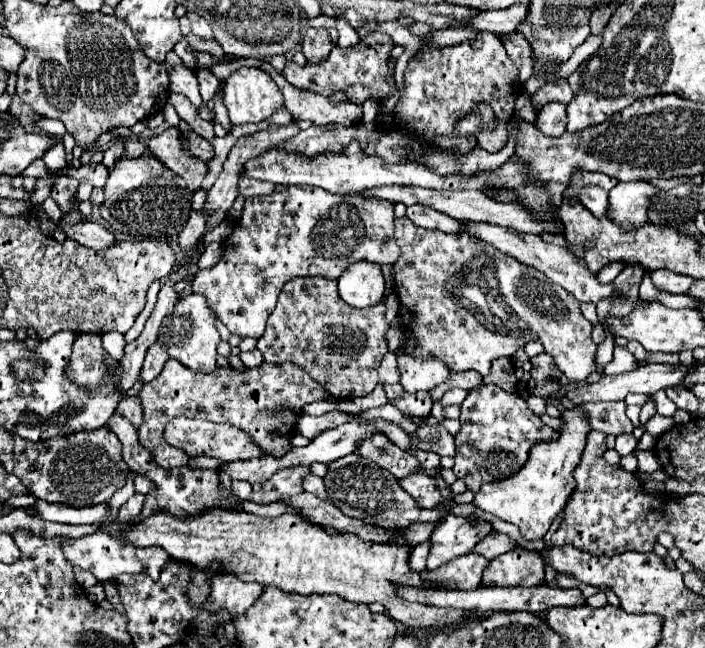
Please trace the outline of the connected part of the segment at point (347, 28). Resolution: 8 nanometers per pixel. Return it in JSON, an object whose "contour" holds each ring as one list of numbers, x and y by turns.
{"contour":[[338,18,338,26,336,28,338,28,338,34,340,34,340,38,338,38,338,46,340,48,354,48,360,42,356,30,344,18]]}

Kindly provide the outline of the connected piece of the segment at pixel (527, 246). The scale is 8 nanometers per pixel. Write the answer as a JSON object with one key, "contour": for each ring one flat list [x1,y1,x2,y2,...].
{"contour":[[462,220,460,222,462,232,484,240,488,244,492,244,494,248,498,248,500,252,520,260,526,266,532,266,540,272,544,272,550,280,554,280,556,284,560,284,562,288,566,288,570,294,574,294,580,302,598,302,602,298,614,296,614,288,612,284,598,284,596,276,592,272,588,272,586,264,582,260,578,260,572,252,568,252,566,248,554,246,554,244,546,244,540,236,532,236,532,234,524,234,524,232,516,232,514,228,506,228,506,226,498,226,498,224,488,224,488,222,472,222,472,220]]}

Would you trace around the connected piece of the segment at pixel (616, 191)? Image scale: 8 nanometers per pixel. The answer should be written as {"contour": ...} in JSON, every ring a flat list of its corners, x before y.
{"contour":[[618,182,610,190,608,218,616,220,618,224,646,224,650,200,658,190,658,186,648,182]]}

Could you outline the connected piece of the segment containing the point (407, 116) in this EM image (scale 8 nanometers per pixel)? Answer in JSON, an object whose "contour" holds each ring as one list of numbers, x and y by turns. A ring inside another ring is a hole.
{"contour":[[484,32,480,40,472,44,458,44,452,48,438,48,436,52,428,52,420,60,410,60,406,74,406,86,402,90,400,102,394,108,394,114,400,124,410,126,412,130,426,132,426,136,448,136,452,134,456,118,468,114,476,102,488,102,500,120,498,128,484,128,478,132,478,146,486,152,500,152,506,146,506,120,514,114,514,102,520,94,518,68,508,58,502,42,494,38,490,32]]}

